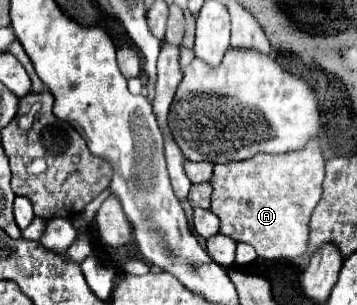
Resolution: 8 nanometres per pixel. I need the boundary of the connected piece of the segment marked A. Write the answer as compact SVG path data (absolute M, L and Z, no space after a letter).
M320 140L310 142L304 150L286 154L256 154L242 162L216 164L210 178L212 206L210 210L220 218L220 232L236 242L254 246L256 254L264 260L294 260L310 254L310 216L322 196L324 158L320 152Z

